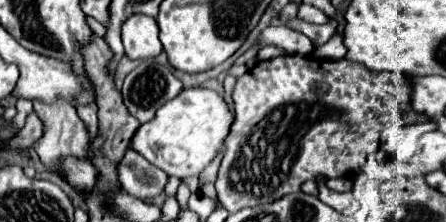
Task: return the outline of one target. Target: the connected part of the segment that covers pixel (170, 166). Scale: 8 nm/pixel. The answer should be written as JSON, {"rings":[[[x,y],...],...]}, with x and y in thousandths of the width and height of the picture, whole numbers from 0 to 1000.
{"rings":[[[457,392],[408,401],[395,446],[368,464],[350,500],[350,527],[341,545],[309,572],[291,653],[377,788],[390,788],[399,806],[444,797],[475,734],[475,716],[493,680],[502,680],[520,536],[525,518],[511,464],[484,410]]]}

